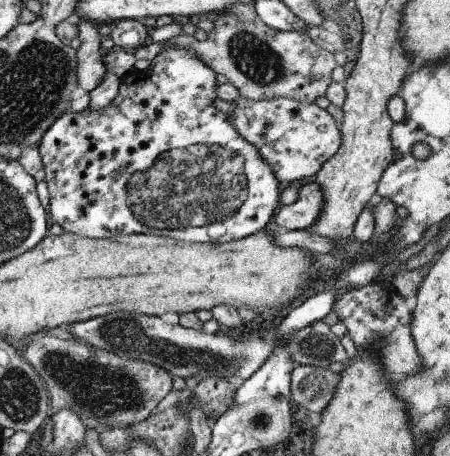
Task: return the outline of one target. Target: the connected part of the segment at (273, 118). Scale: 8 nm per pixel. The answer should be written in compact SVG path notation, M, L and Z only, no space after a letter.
M238 94L233 110L225 114L229 125L251 144L258 156L269 166L278 184L291 184L315 175L341 145L338 124L317 104L295 101L286 97L261 101L245 99Z

